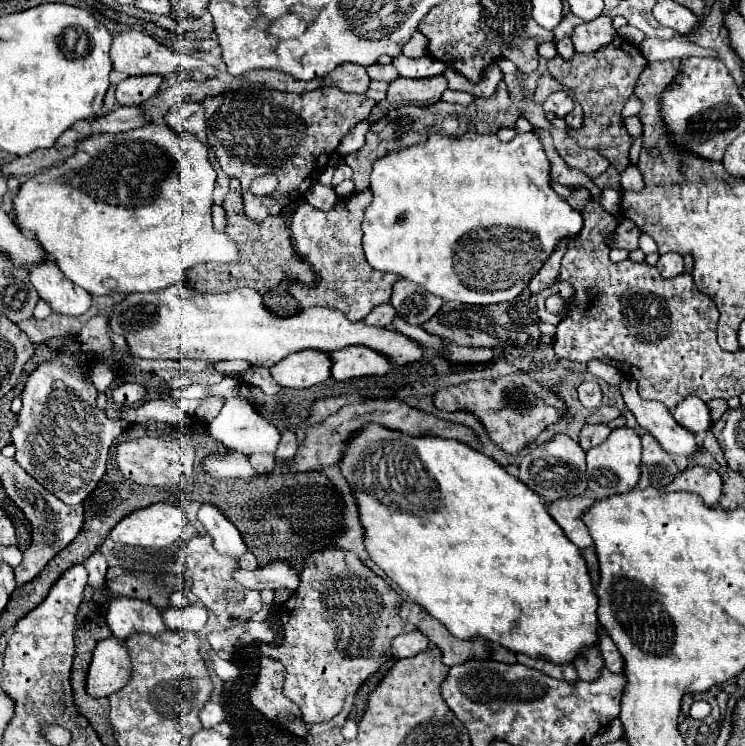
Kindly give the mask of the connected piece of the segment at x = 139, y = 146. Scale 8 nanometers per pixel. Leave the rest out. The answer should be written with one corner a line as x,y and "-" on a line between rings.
146,123
144,127
124,131
124,133
90,135
86,141
82,141
78,145
76,155
66,159
60,167
44,169
42,173
30,177
24,185
20,185
20,191
14,197
14,209
16,209
20,227
36,233
44,251
52,259
56,259
60,271
70,281
74,281
76,285
86,289
88,293
92,293
92,295
108,295
108,293
126,293
128,295
128,293
138,293
138,291
152,293
152,291
160,291
160,289
166,289
166,287
178,283
182,279
182,275
198,263
210,263
210,261
212,263
236,263
240,259
236,241
230,239
228,235
220,235
212,225
210,207
212,207
214,183
216,183
216,171
212,169
212,165
208,161
208,149
204,143
198,143
198,139
194,135
182,135
182,133
178,135
178,131
172,131
172,127
168,127
166,123
162,123
162,125

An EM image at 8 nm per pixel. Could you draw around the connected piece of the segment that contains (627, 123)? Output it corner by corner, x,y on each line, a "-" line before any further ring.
636,115
636,117
626,117
626,119
624,119
624,127
626,127
626,131
630,133
632,139
636,139
636,137
642,135
642,123
640,123
638,115

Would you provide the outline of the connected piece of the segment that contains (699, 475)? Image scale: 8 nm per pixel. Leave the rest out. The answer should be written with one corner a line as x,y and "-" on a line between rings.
700,465
682,471
666,487
666,491
690,491
690,493
696,493
710,507
714,503
718,503
718,499
722,495
722,489
724,489
724,483
722,483
720,473
714,471
714,469
708,469
708,467
700,467

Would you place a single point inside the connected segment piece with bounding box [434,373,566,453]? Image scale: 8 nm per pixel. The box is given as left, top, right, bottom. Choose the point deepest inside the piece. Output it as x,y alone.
515,410

